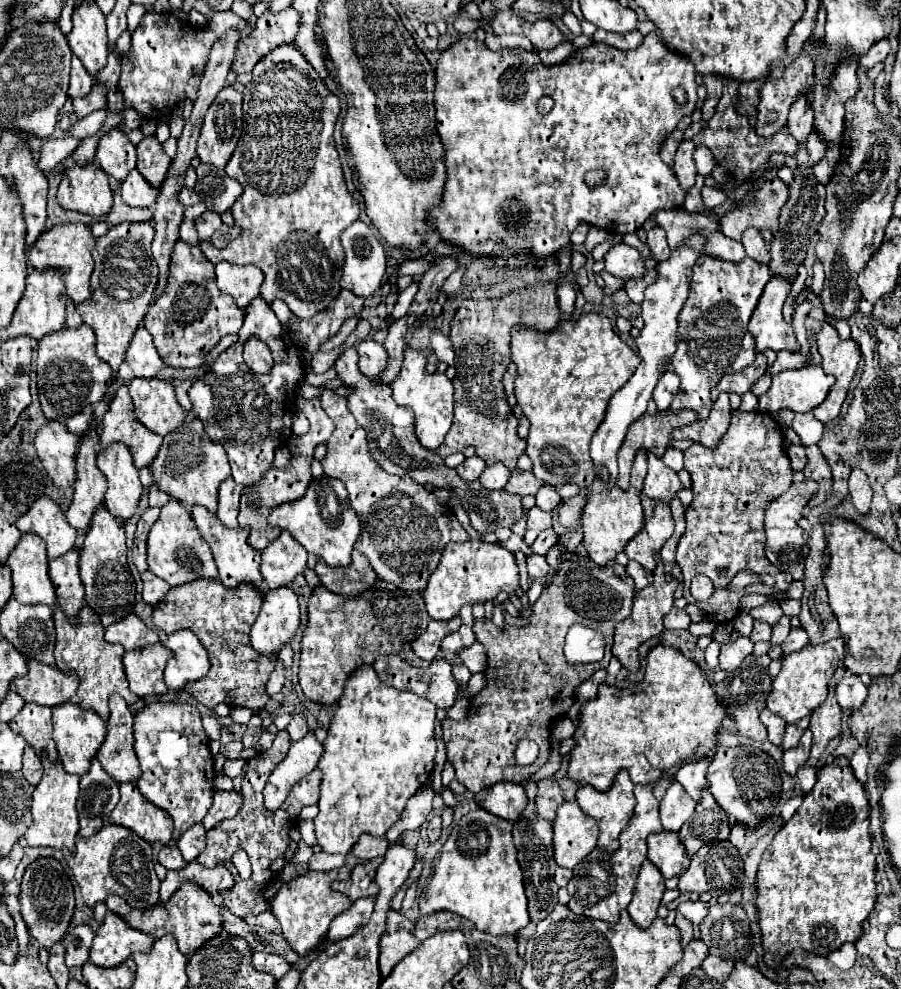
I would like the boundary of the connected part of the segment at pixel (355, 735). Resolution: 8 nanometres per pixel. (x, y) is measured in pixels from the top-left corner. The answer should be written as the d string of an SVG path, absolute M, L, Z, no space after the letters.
M373 666L357 668L345 684L345 692L337 702L335 718L329 726L329 736L323 742L325 754L319 760L323 772L319 814L315 816L315 832L323 852L349 854L361 834L385 836L399 820L407 800L429 782L435 758L435 706L421 696L385 686Z

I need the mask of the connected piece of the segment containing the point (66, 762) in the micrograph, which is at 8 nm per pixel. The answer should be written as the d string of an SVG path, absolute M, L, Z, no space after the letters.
M69 702L61 704L59 708L53 710L53 734L51 734L51 738L55 740L59 760L69 774L77 774L77 776L87 774L87 768L91 766L91 760L95 758L97 750L101 748L105 734L107 734L107 724L91 710L83 710L75 704L69 704Z

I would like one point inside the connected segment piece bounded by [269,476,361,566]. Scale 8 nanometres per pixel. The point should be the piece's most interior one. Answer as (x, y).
(316, 521)

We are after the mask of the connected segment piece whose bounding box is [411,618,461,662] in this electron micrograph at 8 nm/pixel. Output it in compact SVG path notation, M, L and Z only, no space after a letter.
M453 618L453 620L447 620L447 622L437 622L437 620L431 620L427 630L411 644L413 652L423 658L423 660L435 660L437 652L439 652L439 646L441 646L441 640L451 634L451 632L457 632L461 626L461 620L459 618Z

